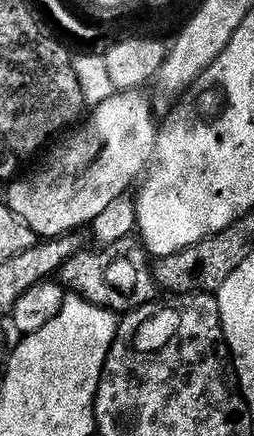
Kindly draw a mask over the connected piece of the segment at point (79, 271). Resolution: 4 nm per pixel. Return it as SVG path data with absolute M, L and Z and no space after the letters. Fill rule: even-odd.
M116 237L113 243L105 245L101 251L81 249L58 272L61 279L69 287L73 296L87 299L95 307L105 307L113 313L135 311L137 307L145 307L157 298L158 284L153 264L143 243L136 237Z

